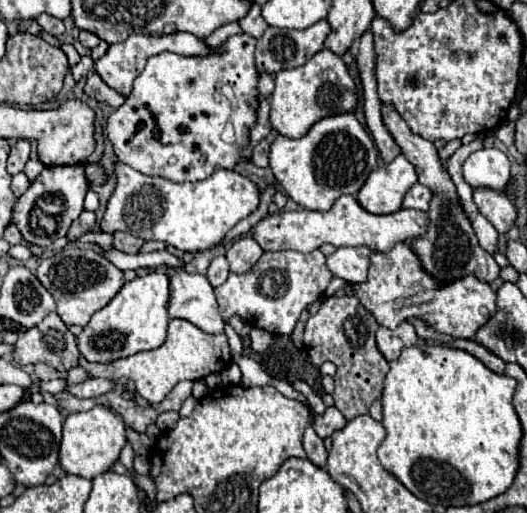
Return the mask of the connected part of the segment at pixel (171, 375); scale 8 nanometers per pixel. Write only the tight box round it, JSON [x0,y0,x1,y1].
[78,318,230,404]

